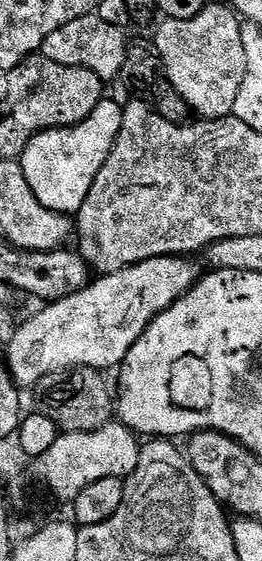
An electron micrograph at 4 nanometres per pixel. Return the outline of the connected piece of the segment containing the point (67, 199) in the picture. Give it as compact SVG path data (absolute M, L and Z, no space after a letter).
M104 100L84 121L40 132L22 149L20 161L24 178L32 192L36 192L40 204L64 215L80 209L116 144L116 136L120 136L123 109L121 101Z

